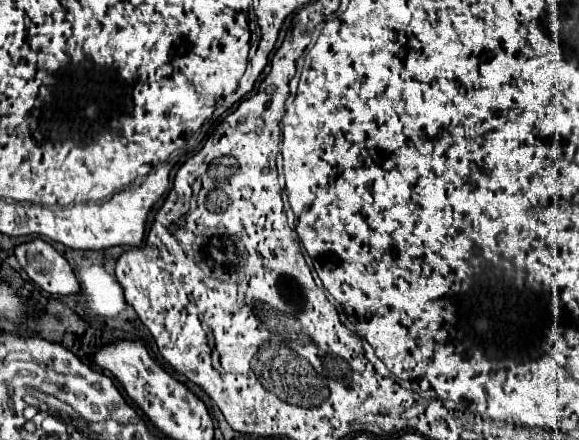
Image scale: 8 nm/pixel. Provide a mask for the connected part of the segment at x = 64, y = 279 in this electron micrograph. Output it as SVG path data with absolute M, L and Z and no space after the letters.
M36 238L14 246L14 256L22 270L46 292L74 294L78 280L70 264L44 240Z

